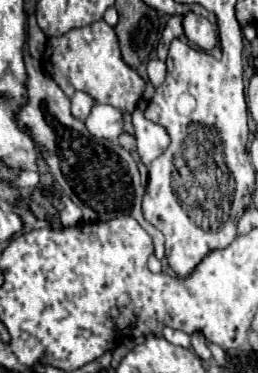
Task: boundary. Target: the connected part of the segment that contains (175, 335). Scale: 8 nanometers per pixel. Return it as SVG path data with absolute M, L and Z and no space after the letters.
M166 328L166 330L164 330L164 338L166 338L168 342L176 344L176 346L186 346L186 348L190 348L190 336L184 334L184 332L180 332L180 330Z

